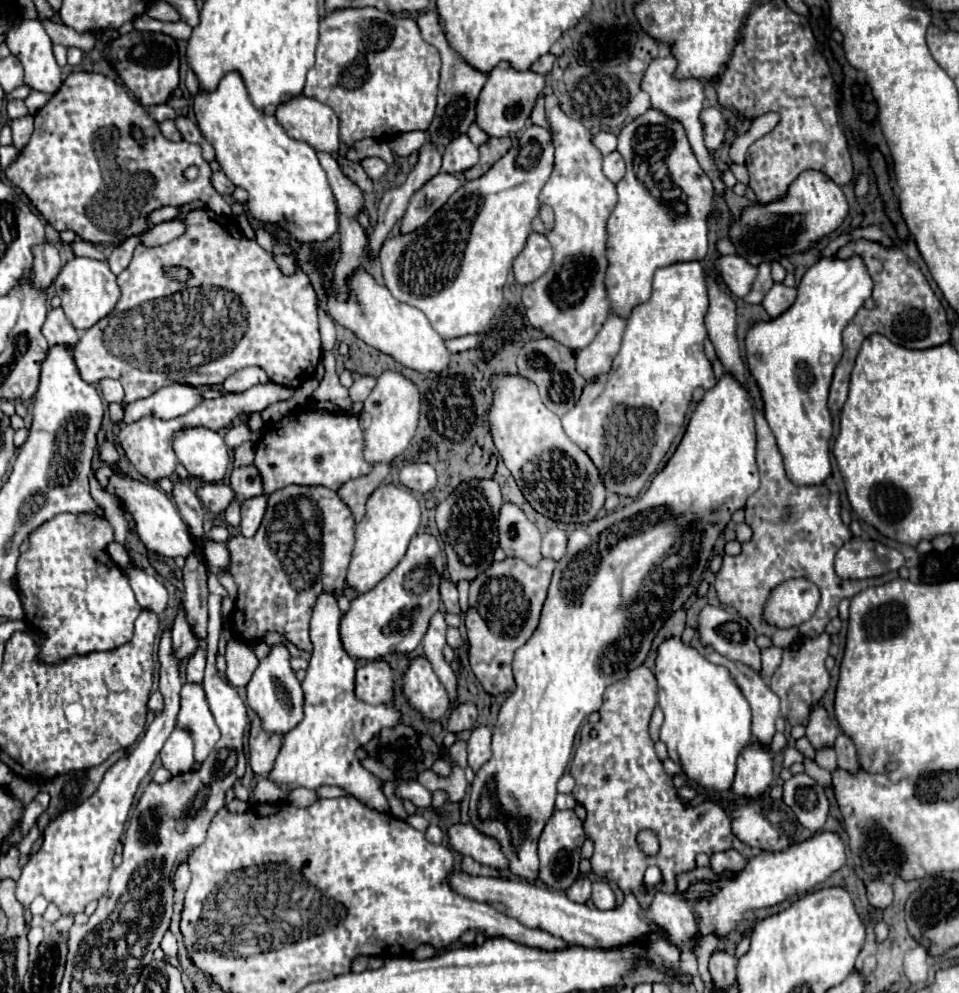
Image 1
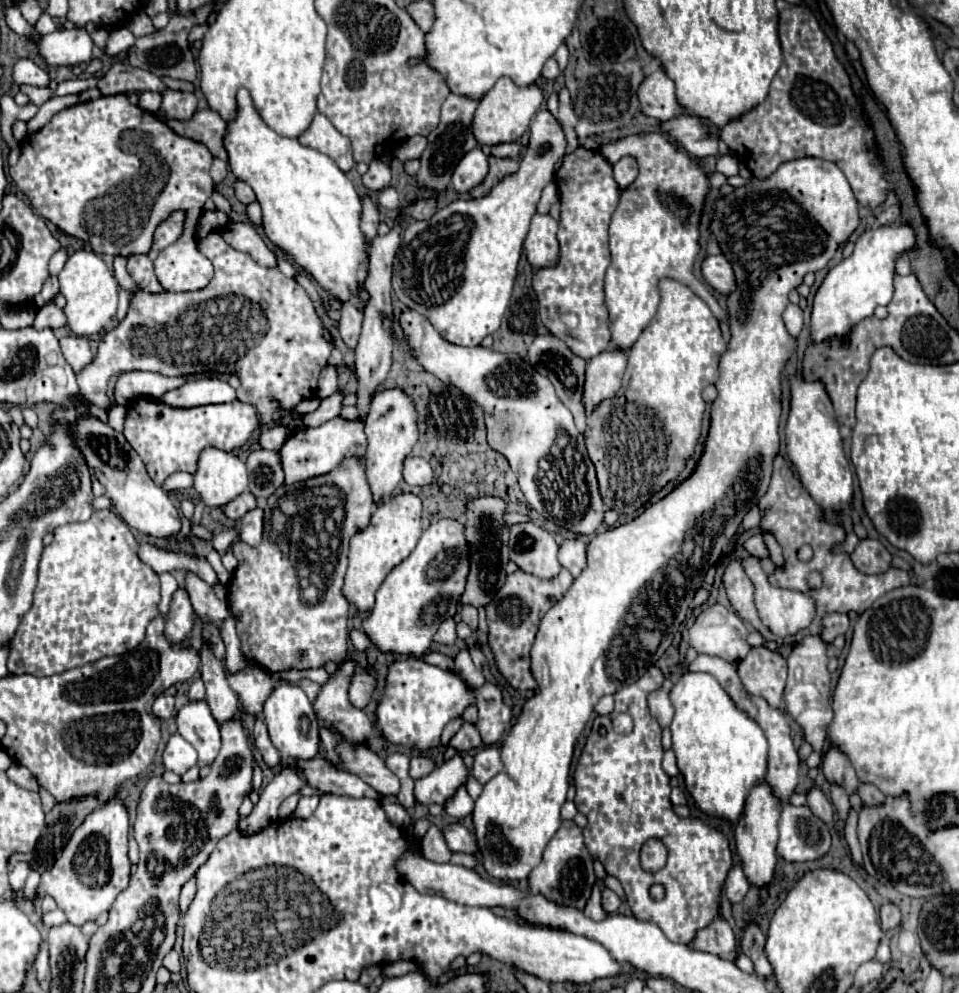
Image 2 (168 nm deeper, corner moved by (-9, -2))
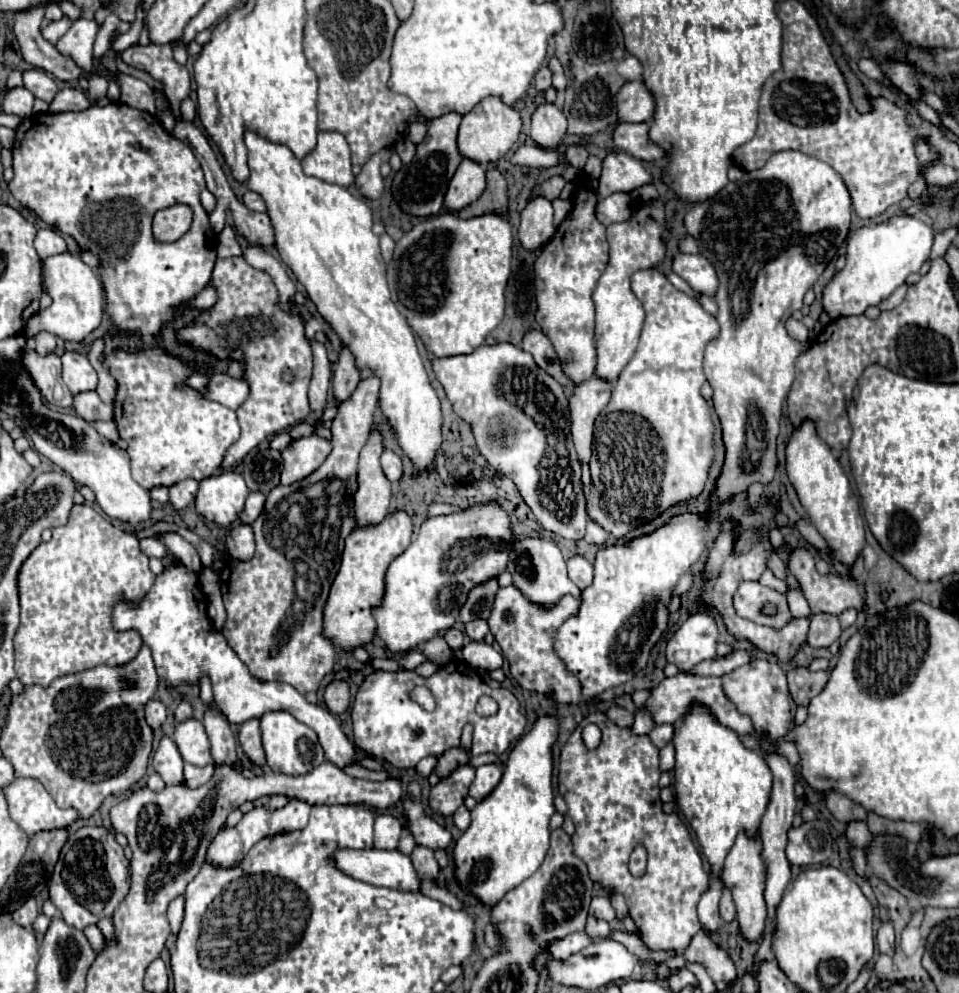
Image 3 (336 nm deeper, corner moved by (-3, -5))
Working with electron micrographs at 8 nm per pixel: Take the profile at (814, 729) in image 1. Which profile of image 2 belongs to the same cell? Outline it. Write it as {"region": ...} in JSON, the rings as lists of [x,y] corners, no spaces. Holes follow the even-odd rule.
{"region":[[[831,747],[831,749],[825,751],[825,757],[823,757],[823,775],[825,775],[825,779],[831,785],[843,787],[849,795],[857,793],[859,781],[857,781],[857,775],[853,771],[853,765],[849,763],[849,759],[839,749]]]}

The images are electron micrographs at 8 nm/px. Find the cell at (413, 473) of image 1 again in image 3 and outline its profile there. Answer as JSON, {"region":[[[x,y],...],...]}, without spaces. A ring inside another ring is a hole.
{"region":[[[385,450],[383,456],[381,456],[381,466],[383,466],[385,476],[387,476],[391,482],[401,480],[401,476],[403,476],[403,460],[401,460],[395,452]]]}

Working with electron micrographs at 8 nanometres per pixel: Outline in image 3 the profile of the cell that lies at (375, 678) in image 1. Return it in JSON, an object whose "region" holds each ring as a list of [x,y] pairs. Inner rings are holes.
{"region":[[[331,682],[327,686],[327,708],[333,714],[343,714],[351,704],[351,690],[347,682]]]}

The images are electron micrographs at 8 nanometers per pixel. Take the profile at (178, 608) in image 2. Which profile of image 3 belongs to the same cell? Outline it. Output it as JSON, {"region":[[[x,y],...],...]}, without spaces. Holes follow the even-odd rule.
{"region":[[[177,562],[171,568],[165,568],[163,574],[157,576],[151,592],[135,608],[125,602],[115,606],[115,616],[113,616],[115,630],[129,630],[129,628],[139,630],[143,642],[153,652],[153,660],[155,660],[161,684],[177,686],[181,682],[199,682],[201,674],[205,672],[213,684],[215,704],[231,724],[243,724],[251,718],[261,718],[265,712],[271,712],[271,710],[287,710],[299,722],[315,730],[325,750],[325,758],[329,762],[333,762],[341,770],[345,770],[351,764],[357,764],[357,754],[355,754],[353,744],[343,734],[339,720],[327,708],[319,704],[309,704],[305,696],[299,694],[289,684],[259,682],[257,678],[251,678],[251,672],[229,648],[225,636],[211,626],[207,612],[205,616],[199,614],[193,588],[197,588],[197,576],[189,574],[185,566]]]}

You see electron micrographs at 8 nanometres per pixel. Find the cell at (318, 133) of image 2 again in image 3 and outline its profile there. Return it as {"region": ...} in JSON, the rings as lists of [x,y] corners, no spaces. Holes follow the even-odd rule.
{"region":[[[319,132],[317,146],[301,158],[303,170],[309,176],[317,176],[325,182],[347,188],[353,182],[349,146],[339,132]]]}

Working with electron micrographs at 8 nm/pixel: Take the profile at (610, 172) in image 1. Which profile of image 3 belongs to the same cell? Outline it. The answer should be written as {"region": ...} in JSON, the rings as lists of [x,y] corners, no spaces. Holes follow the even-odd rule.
{"region":[[[613,152],[603,160],[603,172],[599,178],[599,196],[607,198],[615,192],[633,192],[639,186],[651,184],[653,176],[645,170],[641,160],[631,158],[625,152]]]}

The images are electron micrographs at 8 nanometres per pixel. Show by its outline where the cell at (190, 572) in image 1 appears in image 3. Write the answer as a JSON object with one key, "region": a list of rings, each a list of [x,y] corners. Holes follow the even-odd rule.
{"region":[[[209,706],[205,710],[203,724],[211,742],[211,756],[215,764],[233,764],[237,760],[237,740],[227,718],[223,718],[223,714],[215,706]]]}

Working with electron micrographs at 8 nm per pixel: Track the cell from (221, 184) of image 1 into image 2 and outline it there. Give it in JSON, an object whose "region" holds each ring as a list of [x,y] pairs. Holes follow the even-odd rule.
{"region":[[[237,181],[233,187],[235,187],[235,197],[237,197],[241,203],[249,205],[249,203],[253,203],[253,201],[255,201],[255,193],[253,193],[253,189],[251,189],[247,183]]]}

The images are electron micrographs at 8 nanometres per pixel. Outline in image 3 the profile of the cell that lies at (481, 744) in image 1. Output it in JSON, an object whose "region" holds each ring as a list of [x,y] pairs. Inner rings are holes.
{"region":[[[483,764],[479,768],[475,768],[475,780],[469,788],[469,794],[479,802],[481,798],[485,798],[501,780],[503,768],[497,764]]]}

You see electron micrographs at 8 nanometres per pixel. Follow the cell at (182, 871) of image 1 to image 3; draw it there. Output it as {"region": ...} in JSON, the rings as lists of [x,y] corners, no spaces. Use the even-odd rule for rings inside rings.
{"region":[[[177,896],[171,904],[169,904],[169,922],[171,922],[171,930],[173,934],[179,932],[181,922],[183,922],[183,908],[185,908],[185,898]]]}

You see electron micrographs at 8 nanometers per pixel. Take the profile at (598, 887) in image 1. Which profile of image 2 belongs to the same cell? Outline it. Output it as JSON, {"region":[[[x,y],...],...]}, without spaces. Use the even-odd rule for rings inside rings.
{"region":[[[605,889],[601,903],[603,903],[603,909],[605,909],[607,913],[617,913],[617,909],[619,909],[619,905],[621,905],[621,899],[619,899],[611,889]]]}

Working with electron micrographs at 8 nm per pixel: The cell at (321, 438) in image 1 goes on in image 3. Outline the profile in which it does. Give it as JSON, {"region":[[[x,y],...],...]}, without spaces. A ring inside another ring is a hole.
{"region":[[[305,436],[293,440],[283,452],[283,472],[281,484],[289,486],[313,474],[331,452],[331,440],[319,436]]]}

